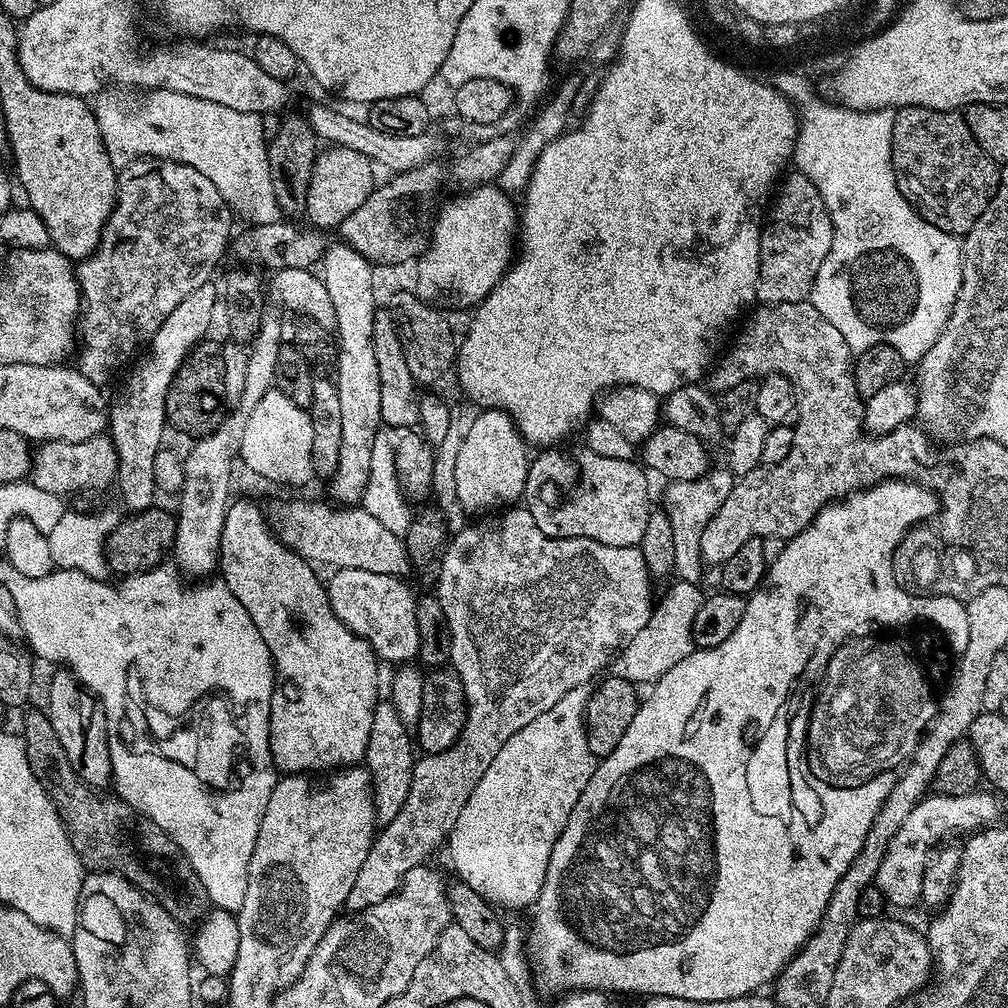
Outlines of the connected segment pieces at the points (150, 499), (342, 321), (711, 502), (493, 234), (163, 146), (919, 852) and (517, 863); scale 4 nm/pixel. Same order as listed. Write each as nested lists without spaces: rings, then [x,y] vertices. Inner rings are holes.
[[[209,282],[198,286],[158,326],[143,353],[144,361],[133,370],[124,384],[124,389],[111,401],[108,414],[108,428],[112,444],[116,448],[118,461],[118,485],[120,496],[128,507],[129,513],[144,512],[157,503],[158,491],[154,480],[154,458],[158,454],[164,440],[164,428],[168,424],[166,418],[166,394],[170,390],[177,370],[184,365],[188,353],[209,335],[208,327],[212,324],[212,315],[218,304],[218,288]]]
[[[345,242],[329,243],[324,251],[322,261],[322,279],[326,291],[330,294],[330,302],[334,302],[336,326],[334,329],[336,372],[334,379],[338,386],[338,402],[342,409],[342,451],[339,455],[338,470],[331,476],[333,501],[344,506],[352,506],[365,499],[370,488],[370,458],[373,457],[374,440],[382,435],[382,382],[378,378],[378,354],[374,346],[374,318],[378,311],[376,305],[376,288],[372,285],[372,271],[374,265],[362,254]]]
[[[713,467],[704,476],[698,477],[694,481],[671,482],[664,492],[662,510],[670,518],[670,527],[674,529],[674,572],[679,579],[690,582],[694,586],[701,583],[699,581],[700,575],[706,571],[706,565],[702,558],[702,530],[706,530],[706,526],[712,520],[712,516],[718,514],[718,506],[722,506],[722,502],[726,502],[726,498],[730,498],[730,490],[734,483],[733,473],[727,467],[715,468]]]
[[[492,182],[465,192],[468,192],[465,196],[456,196],[449,204],[442,205],[440,213],[438,208],[435,213],[436,225],[432,230],[430,228],[430,243],[416,264],[420,264],[416,268],[416,280],[420,283],[419,295],[445,309],[475,309],[503,278],[518,248],[518,208],[517,205],[516,208],[512,205],[513,197],[504,193]]]
[[[158,89],[147,93],[141,104],[132,100],[119,100],[116,96],[101,95],[95,101],[94,111],[106,154],[115,168],[122,169],[127,164],[141,158],[153,160],[173,160],[186,166],[194,166],[205,181],[216,187],[216,192],[236,212],[241,212],[246,219],[257,224],[272,224],[272,216],[282,216],[278,201],[274,196],[271,181],[270,162],[268,161],[269,141],[263,136],[261,115],[258,113],[238,113],[217,102],[204,98],[191,97],[189,94],[172,93]]]
[[[984,791],[967,792],[965,796],[929,794],[918,806],[914,806],[906,822],[898,826],[898,834],[894,834],[890,850],[886,850],[882,866],[878,866],[874,881],[875,891],[880,891],[896,908],[908,908],[912,903],[916,904],[924,889],[923,874],[929,868],[930,857],[933,855],[932,847],[939,840],[946,839],[951,832],[971,834],[997,823],[996,815],[1000,812],[999,806],[996,805],[997,797],[991,791]]]
[[[587,687],[575,688],[570,690],[570,694],[562,694],[562,698],[558,702],[554,702],[554,706],[550,706],[550,710],[546,710],[546,714],[538,714],[538,718],[534,718],[534,722],[530,722],[530,726],[522,726],[522,730],[518,730],[518,734],[511,736],[498,750],[494,762],[490,762],[486,774],[482,774],[478,786],[474,786],[474,794],[470,794],[466,806],[462,806],[462,814],[458,814],[458,822],[454,822],[454,830],[448,835],[446,849],[448,848],[448,856],[452,859],[453,870],[460,875],[457,877],[463,883],[468,884],[479,896],[501,909],[503,909],[502,907],[525,907],[524,909],[527,909],[536,903],[536,898],[542,890],[542,882],[546,878],[550,850],[554,850],[554,842],[562,834],[562,830],[566,826],[566,818],[570,818],[570,810],[574,806],[574,802],[578,802],[582,790],[586,790],[586,782],[590,782],[590,778],[594,774],[598,757],[588,749],[586,730],[584,729],[584,711],[588,709],[589,695]]]

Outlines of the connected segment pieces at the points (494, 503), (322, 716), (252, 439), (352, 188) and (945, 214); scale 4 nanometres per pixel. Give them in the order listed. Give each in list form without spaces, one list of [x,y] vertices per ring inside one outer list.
[[[483,409],[472,420],[470,430],[465,434],[462,446],[459,447],[458,457],[454,468],[455,494],[460,507],[473,516],[493,513],[506,505],[515,503],[523,497],[525,482],[528,480],[527,443],[516,429],[512,417],[500,409]]]
[[[233,499],[228,505],[228,513],[224,519],[224,529],[220,539],[220,550],[218,553],[218,572],[226,586],[234,594],[237,605],[250,618],[254,618],[254,626],[258,626],[258,634],[262,634],[262,642],[272,655],[272,663],[276,669],[276,689],[272,691],[270,698],[270,750],[272,751],[272,760],[276,763],[277,773],[280,774],[324,774],[329,770],[339,770],[349,766],[356,766],[361,763],[366,754],[366,746],[370,742],[370,722],[374,722],[374,710],[378,703],[376,697],[376,687],[380,684],[380,668],[378,657],[358,634],[354,634],[334,614],[334,610],[328,601],[328,589],[323,579],[316,577],[317,569],[309,561],[293,552],[291,548],[280,540],[275,531],[270,527],[270,520],[264,517],[264,512],[252,500]]]
[[[279,390],[268,392],[254,406],[246,422],[246,434],[242,434],[239,459],[252,472],[277,480],[280,484],[304,484],[313,479],[312,447],[314,446],[314,426],[307,408],[300,408],[286,394]]]
[[[330,146],[317,155],[307,192],[306,220],[311,227],[321,230],[335,229],[354,210],[362,206],[376,188],[375,165],[362,152],[344,146]]]
[[[901,108],[894,115],[892,131],[892,169],[898,182],[898,190],[916,208],[916,213],[926,222],[938,226],[938,230],[949,232],[951,236],[965,237],[978,222],[986,206],[994,198],[996,187],[1000,185],[1000,168],[974,142],[970,126],[966,126],[959,111],[943,112],[929,108]]]

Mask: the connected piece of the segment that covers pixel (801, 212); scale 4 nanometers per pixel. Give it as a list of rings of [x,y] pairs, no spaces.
[[[789,171],[762,221],[756,300],[760,304],[808,300],[818,266],[822,266],[826,254],[830,254],[831,241],[830,214],[826,210],[826,202],[822,202],[822,194],[818,194],[818,186],[814,186],[814,182],[802,173]]]

